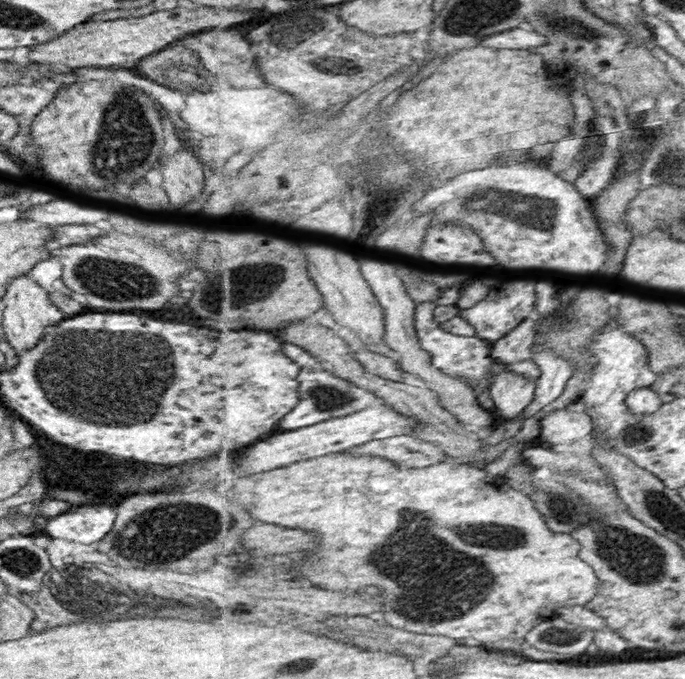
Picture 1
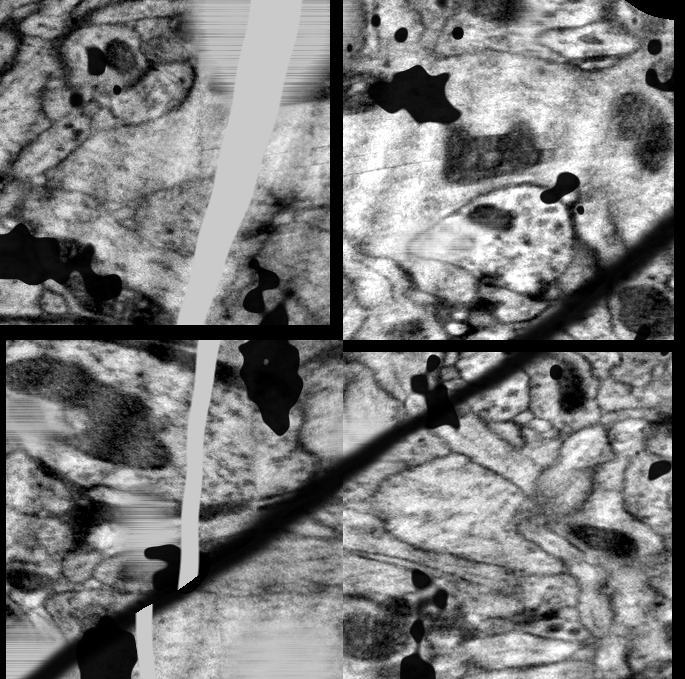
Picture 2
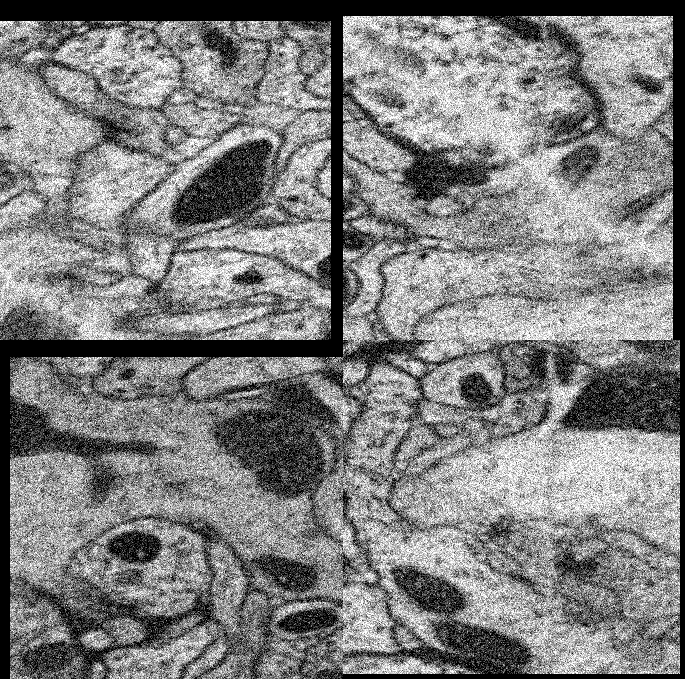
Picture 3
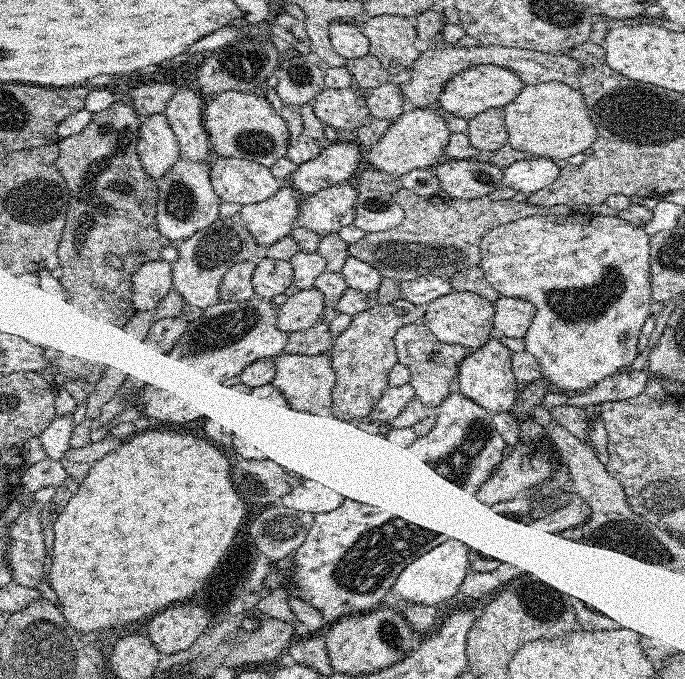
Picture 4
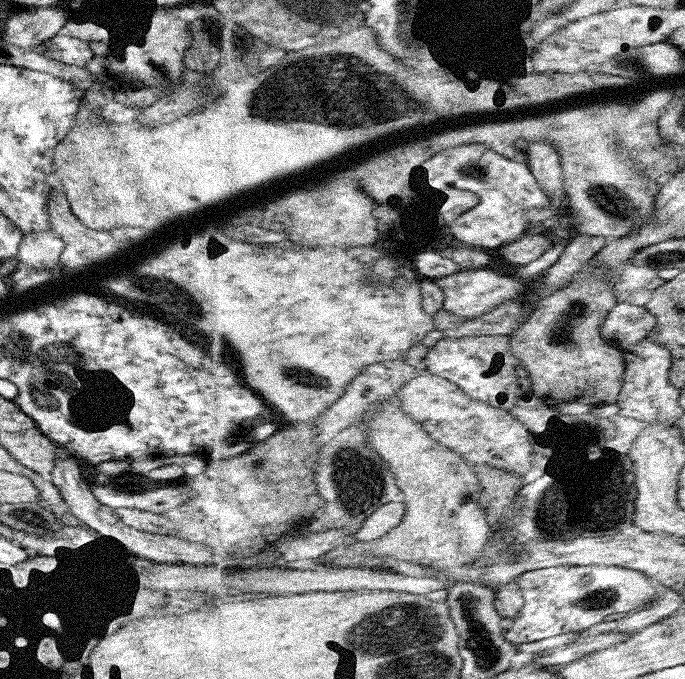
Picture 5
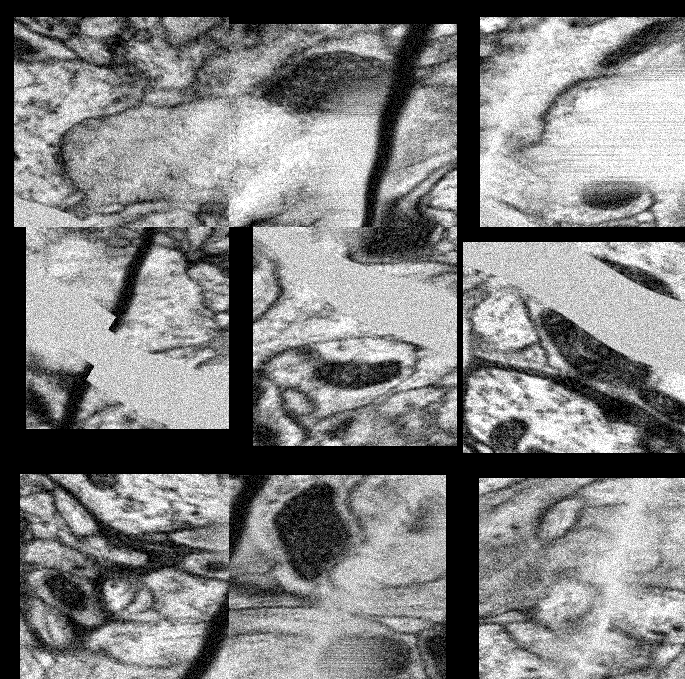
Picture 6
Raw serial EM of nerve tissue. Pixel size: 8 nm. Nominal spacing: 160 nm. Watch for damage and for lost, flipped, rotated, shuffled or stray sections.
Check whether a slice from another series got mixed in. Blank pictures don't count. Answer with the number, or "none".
4

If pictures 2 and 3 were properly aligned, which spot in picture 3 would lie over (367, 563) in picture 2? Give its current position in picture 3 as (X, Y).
(24, 253)

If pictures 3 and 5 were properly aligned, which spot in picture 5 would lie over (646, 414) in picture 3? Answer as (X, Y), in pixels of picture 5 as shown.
(325, 111)

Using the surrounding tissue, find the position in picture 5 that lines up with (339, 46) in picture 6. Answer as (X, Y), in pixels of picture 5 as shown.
(320, 46)

